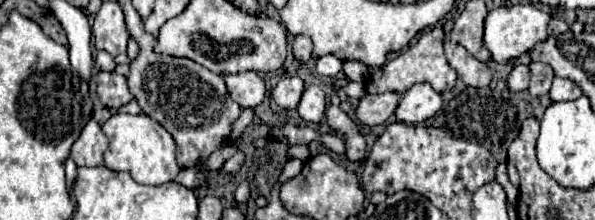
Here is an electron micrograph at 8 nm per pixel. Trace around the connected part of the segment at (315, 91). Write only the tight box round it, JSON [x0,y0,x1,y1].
[298,84,326,124]

